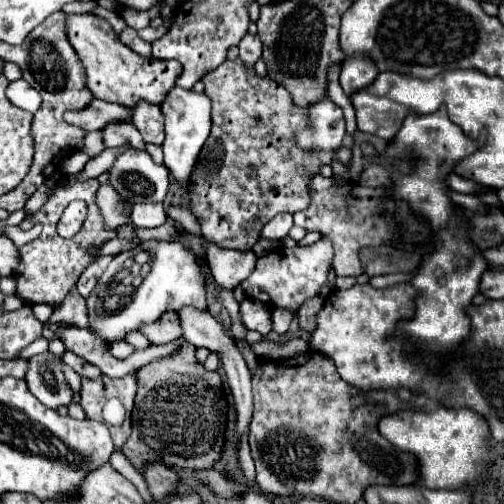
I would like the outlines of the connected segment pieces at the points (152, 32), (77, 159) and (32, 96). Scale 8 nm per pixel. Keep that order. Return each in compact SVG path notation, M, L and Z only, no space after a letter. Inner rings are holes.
M148 26L148 28L144 28L144 30L140 30L138 34L140 34L140 38L142 40L146 40L146 42L152 43L154 40L158 40L158 38L162 38L164 34L166 34L167 30L164 26L158 28L152 28L152 26Z
M74 152L60 162L60 170L64 174L78 174L78 172L82 172L82 168L88 160L90 160L90 156L86 152Z
M22 78L16 82L10 82L6 94L14 106L18 106L30 114L34 114L40 108L40 94Z

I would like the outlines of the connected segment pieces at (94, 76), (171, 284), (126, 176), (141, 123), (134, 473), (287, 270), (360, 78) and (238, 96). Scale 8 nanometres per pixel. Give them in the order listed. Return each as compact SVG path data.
M70 14L66 20L66 34L78 58L82 60L82 66L86 68L88 90L94 94L94 98L104 102L114 102L130 110L134 110L140 100L148 104L162 104L166 94L176 86L176 78L182 72L182 66L174 60L156 60L134 54L120 42L110 22L94 14Z
M150 240L142 248L150 252L152 268L150 268L148 276L142 280L142 284L130 294L132 300L124 308L120 308L114 314L100 312L98 308L102 306L102 300L98 298L98 292L102 288L110 288L110 284L114 282L116 272L122 270L124 260L132 258L132 254L128 254L128 252L118 254L114 258L114 262L106 268L104 276L98 280L98 284L92 290L92 294L86 298L88 326L90 326L90 330L94 334L98 334L102 338L104 344L122 342L128 332L140 330L140 326L156 322L164 312L178 312L184 306L194 306L194 308L198 308L202 312L210 312L208 310L208 298L206 298L206 286L204 286L204 280L200 276L200 266L198 266L198 260L194 258L194 254L190 254L190 250L186 250L180 242L160 242L160 240Z
M124 150L108 168L110 186L132 202L162 202L168 192L168 170L154 164L148 152Z
M138 106L134 110L134 122L138 132L142 134L146 144L162 144L164 142L164 118L160 106Z
M115 450L109 460L112 467L126 479L130 480L138 489L145 502L153 502L143 476L132 466L130 461L124 456L121 450Z
M320 238L318 242L306 248L278 248L266 254L264 258L258 258L256 270L242 282L242 288L254 300L296 314L306 300L320 294L320 288L328 280L332 258L334 258L334 248L328 238Z
M352 54L342 62L342 72L340 72L340 86L344 92L350 96L360 88L370 86L378 76L378 70L372 62L370 56L366 54Z
M240 58L226 60L220 68L206 74L204 90L212 100L212 132L200 150L198 162L188 180L184 198L190 202L190 212L200 222L204 240L218 248L252 250L268 220L280 212L300 212L310 206L310 180L320 172L322 164L332 164L334 150L304 150L296 142L296 132L310 126L306 108L298 108L288 90L270 76L258 76L254 66L246 66Z

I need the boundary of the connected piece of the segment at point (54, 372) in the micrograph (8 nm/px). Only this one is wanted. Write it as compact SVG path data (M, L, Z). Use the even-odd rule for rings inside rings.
M50 352L32 356L28 360L28 372L24 378L26 378L28 390L46 408L58 410L60 406L70 406L74 392L70 390L64 378L60 356L54 356Z

